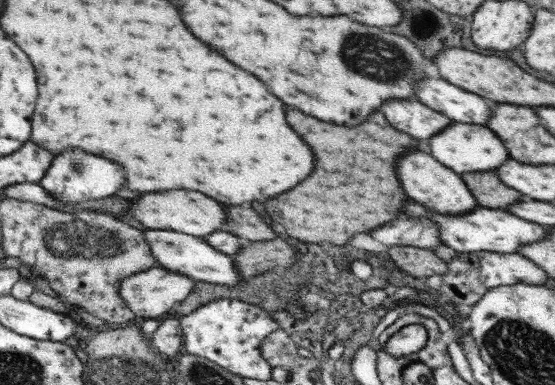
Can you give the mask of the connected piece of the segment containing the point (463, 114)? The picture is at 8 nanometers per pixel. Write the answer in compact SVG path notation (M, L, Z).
M426 77L416 85L416 97L430 109L448 115L452 121L478 123L478 125L486 125L490 111L496 105L474 93L458 89L444 79L434 77Z

